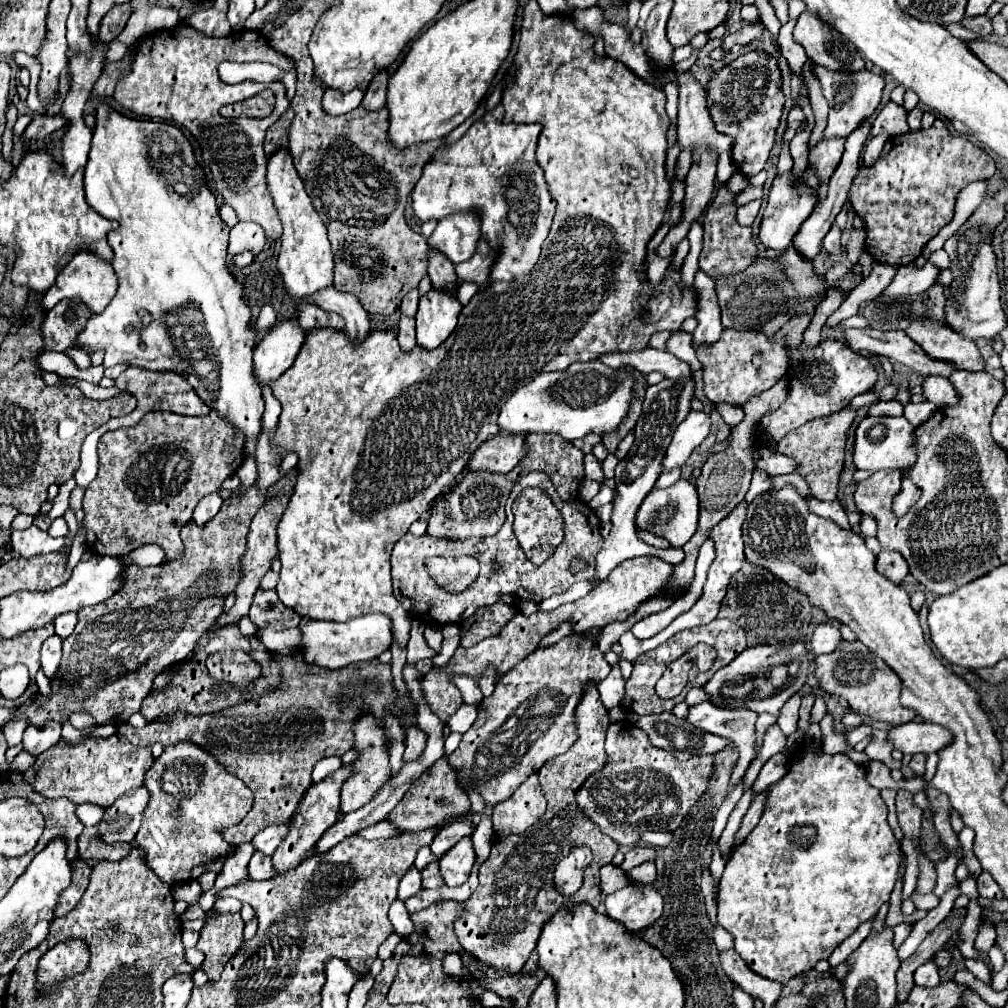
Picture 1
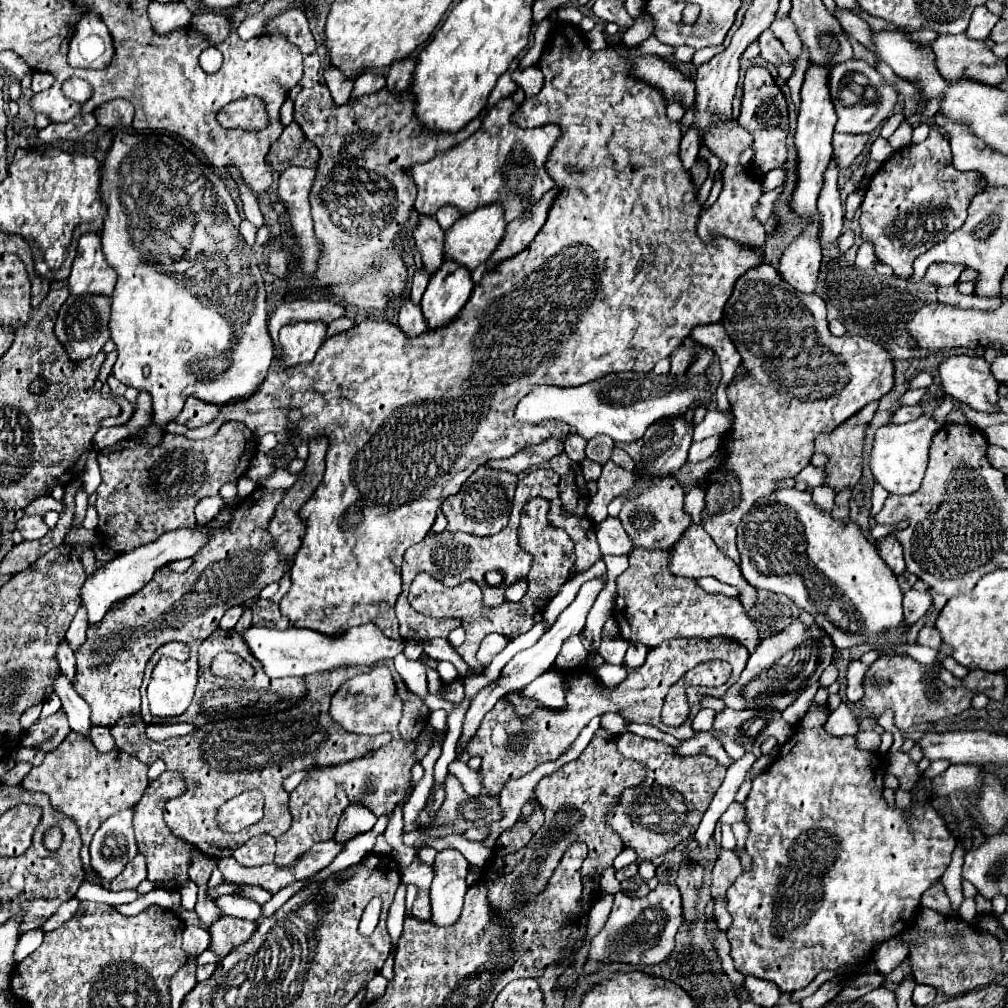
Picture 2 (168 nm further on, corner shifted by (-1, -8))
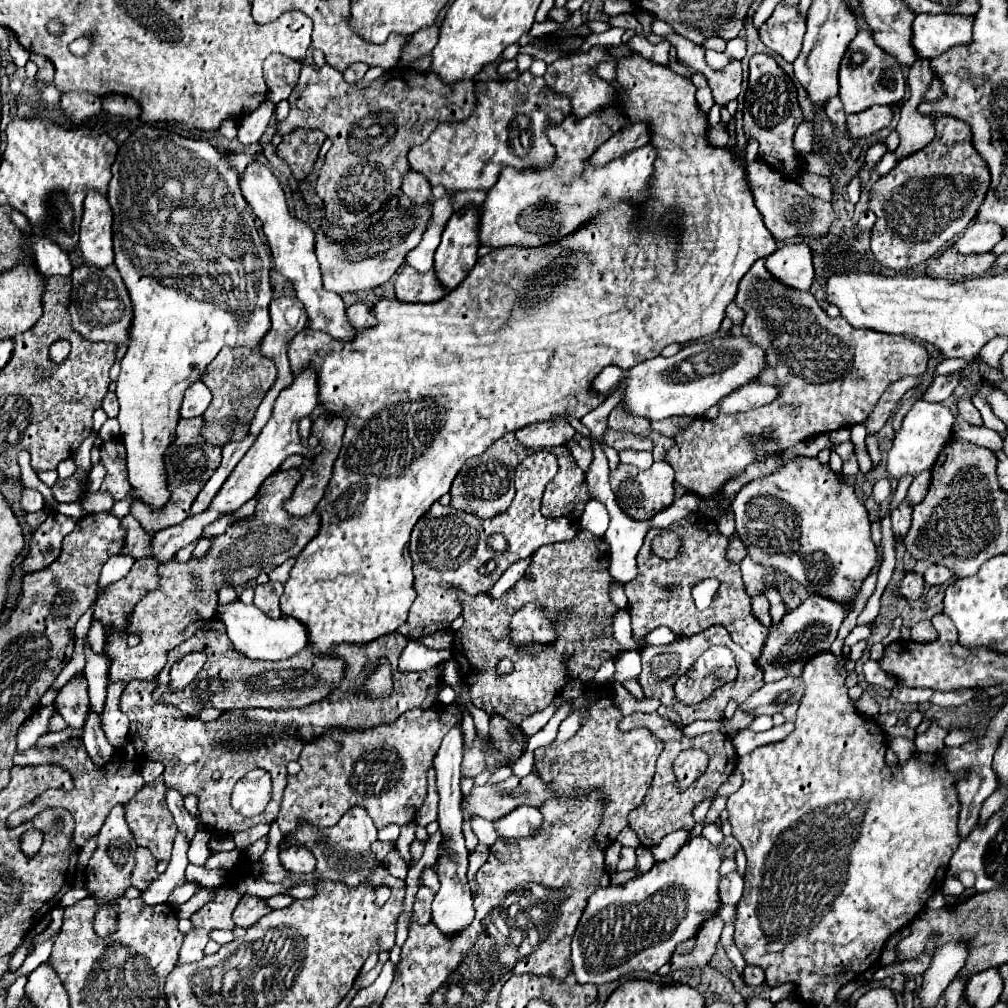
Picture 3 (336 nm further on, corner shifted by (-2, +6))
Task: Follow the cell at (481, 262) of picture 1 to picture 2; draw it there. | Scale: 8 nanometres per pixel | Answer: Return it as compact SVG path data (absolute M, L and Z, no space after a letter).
M558 188L548 190L530 210L526 210L520 218L512 220L508 224L508 234L502 240L502 244L498 246L498 250L490 256L488 266L494 266L494 262L498 262L498 258L510 258L510 254L518 254L520 250L524 250L540 232L540 228L544 226L546 218L548 218L548 210L552 208L554 198L558 196Z

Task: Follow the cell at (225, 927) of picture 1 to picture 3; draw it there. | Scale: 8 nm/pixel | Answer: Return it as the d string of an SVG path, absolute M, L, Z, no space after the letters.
M243 896L243 900L239 900L235 912L233 912L233 920L237 926L241 928L249 928L255 920L259 920L261 916L269 914L271 910L255 896Z

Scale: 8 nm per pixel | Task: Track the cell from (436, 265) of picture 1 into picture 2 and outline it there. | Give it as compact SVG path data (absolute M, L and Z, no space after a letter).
M418 216L418 224L414 226L414 242L422 252L422 262L426 270L432 274L438 270L438 264L444 262L444 232L434 216Z

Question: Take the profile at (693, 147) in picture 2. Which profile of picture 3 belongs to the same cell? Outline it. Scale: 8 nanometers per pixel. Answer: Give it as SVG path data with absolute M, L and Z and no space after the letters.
M709 88L697 90L697 104L699 104L699 110L701 110L703 114L709 112L709 108L713 106L713 96L711 96L711 90L709 90Z

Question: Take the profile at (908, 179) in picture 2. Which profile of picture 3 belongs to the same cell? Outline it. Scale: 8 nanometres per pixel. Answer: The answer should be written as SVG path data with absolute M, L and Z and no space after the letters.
M939 116L933 122L933 142L901 158L869 192L869 210L877 216L871 234L871 252L879 264L897 272L929 260L953 236L961 234L975 218L989 186L989 170L973 148L969 124L951 116Z

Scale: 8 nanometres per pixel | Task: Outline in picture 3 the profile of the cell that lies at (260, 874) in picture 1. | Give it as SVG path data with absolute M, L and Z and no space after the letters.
M303 844L283 848L279 858L281 858L281 864L291 872L311 872L311 870L315 870L315 856L311 856L311 850L303 848Z

